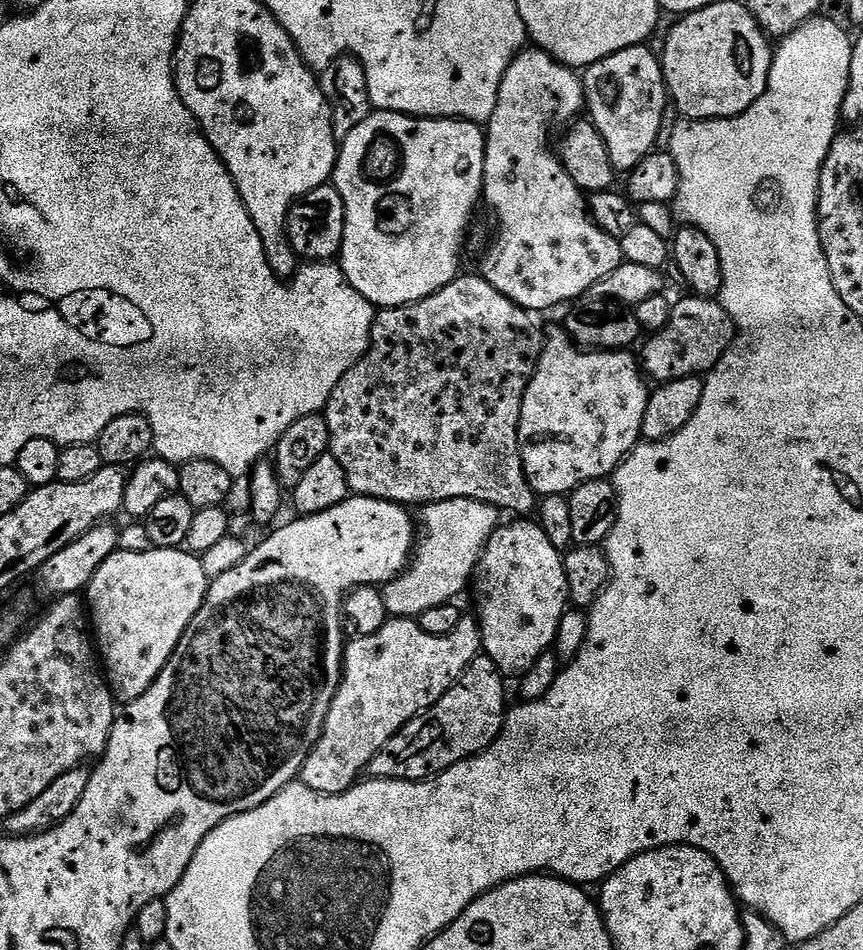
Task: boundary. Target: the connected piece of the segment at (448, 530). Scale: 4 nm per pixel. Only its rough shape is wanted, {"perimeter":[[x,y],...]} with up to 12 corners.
{"perimeter":[[427,505],[410,567],[382,588],[392,618],[453,603],[497,509]]}

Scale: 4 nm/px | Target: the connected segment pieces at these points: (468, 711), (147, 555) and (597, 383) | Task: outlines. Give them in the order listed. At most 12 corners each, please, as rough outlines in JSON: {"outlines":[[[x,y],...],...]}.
{"outlines":[[[476,656],[374,754],[378,780],[431,780],[485,752],[510,711]],[[180,548],[118,550],[86,589],[117,701],[142,698],[204,605]],[[549,331],[518,442],[537,497],[611,477],[650,384]]]}

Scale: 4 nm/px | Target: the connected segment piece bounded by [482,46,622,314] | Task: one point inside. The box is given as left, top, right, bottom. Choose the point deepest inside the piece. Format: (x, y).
(543, 255)

